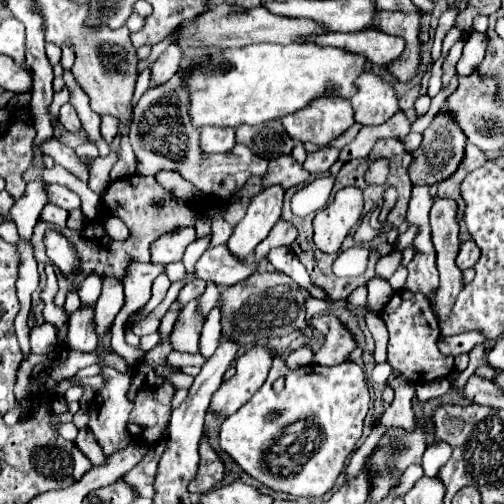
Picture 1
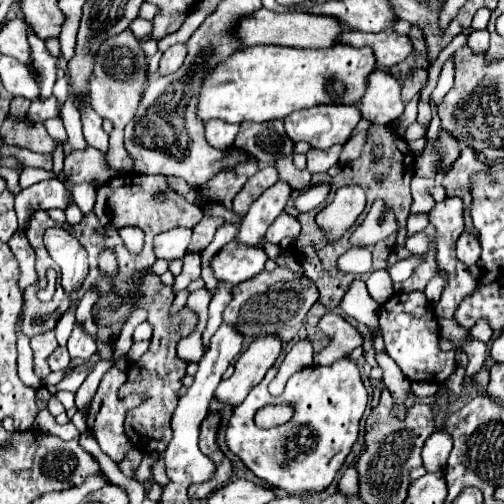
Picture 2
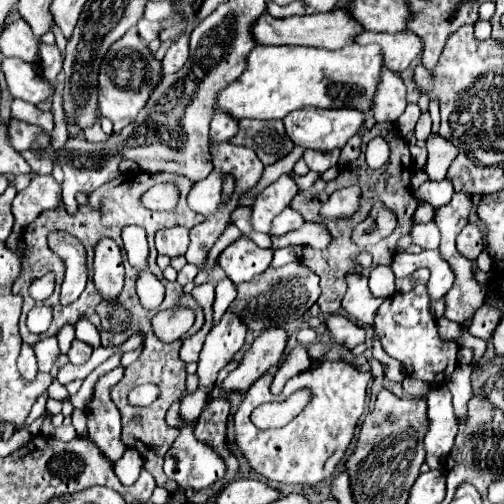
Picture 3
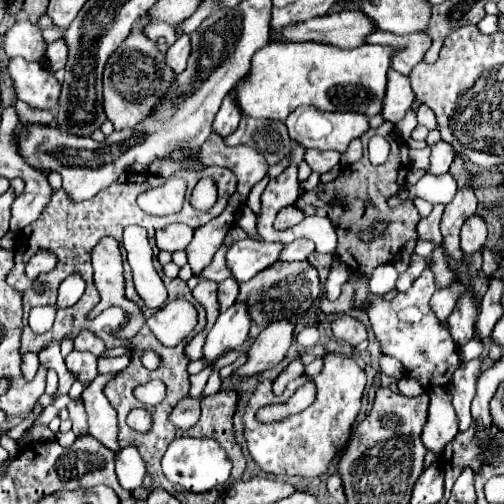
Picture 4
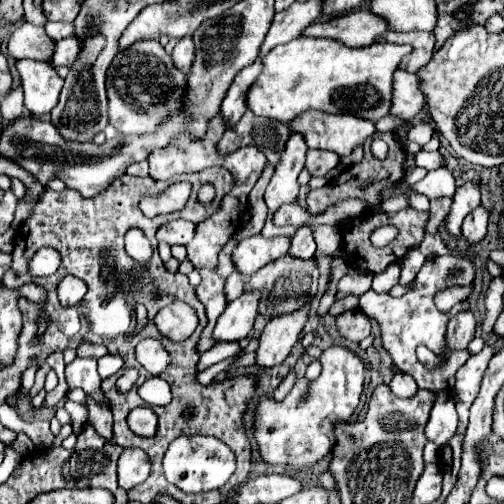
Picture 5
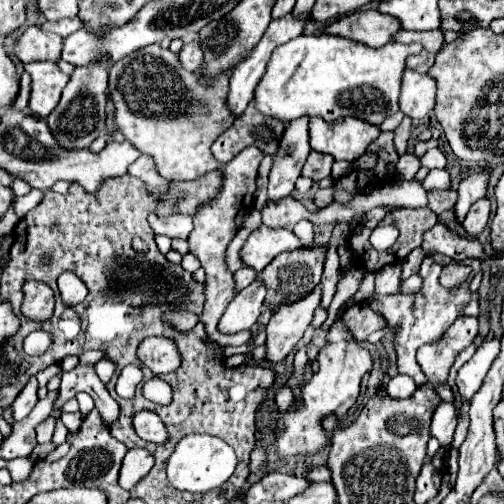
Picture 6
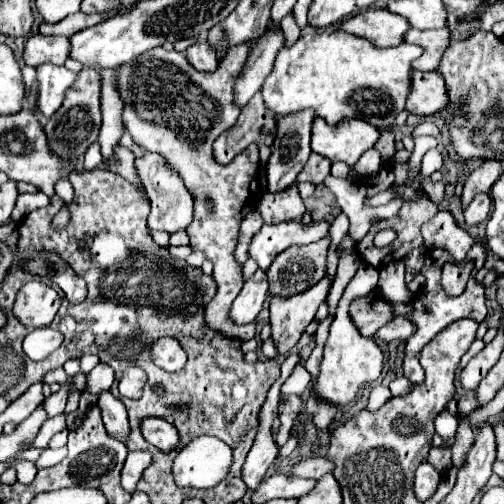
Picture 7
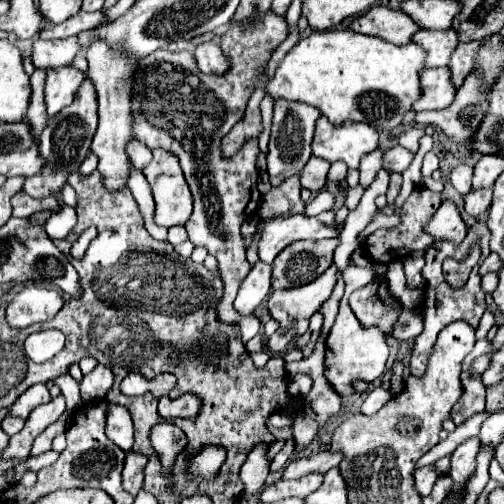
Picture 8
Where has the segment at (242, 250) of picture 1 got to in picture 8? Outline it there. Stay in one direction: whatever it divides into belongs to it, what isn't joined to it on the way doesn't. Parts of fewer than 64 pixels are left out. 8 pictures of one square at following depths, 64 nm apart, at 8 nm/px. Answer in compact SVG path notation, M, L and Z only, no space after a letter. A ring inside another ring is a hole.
M278 100L274 104L274 120L272 120L272 134L270 134L270 152L268 152L268 176L270 184L282 184L286 178L298 174L310 158L310 144L314 134L314 124L320 118L320 110L300 104L300 102L286 102Z

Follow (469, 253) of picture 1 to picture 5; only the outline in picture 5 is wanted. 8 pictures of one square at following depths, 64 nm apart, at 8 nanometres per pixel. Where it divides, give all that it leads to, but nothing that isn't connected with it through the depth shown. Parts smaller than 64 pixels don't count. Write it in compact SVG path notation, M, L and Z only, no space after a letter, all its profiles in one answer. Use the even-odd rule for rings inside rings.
M478 206L474 212L470 212L464 218L464 222L462 222L462 236L468 242L468 246L474 246L480 240L484 240L486 226L488 226L488 212L482 206Z

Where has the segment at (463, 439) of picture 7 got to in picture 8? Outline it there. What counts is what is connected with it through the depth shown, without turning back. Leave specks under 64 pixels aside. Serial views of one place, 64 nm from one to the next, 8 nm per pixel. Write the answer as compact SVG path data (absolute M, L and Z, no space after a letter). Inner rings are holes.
M474 436L474 438L468 438L464 440L452 454L452 468L450 468L450 476L454 478L454 488L452 488L452 494L458 492L464 484L464 480L468 480L472 474L474 474L474 468L476 468L476 452L480 448L480 438Z

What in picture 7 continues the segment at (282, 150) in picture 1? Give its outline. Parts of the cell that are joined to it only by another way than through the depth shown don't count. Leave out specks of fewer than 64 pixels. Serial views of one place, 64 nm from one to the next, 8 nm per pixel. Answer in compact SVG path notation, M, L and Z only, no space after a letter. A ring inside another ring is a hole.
M260 92L242 108L236 124L214 142L214 156L220 164L234 160L250 144L272 146L276 134L276 118L262 104Z

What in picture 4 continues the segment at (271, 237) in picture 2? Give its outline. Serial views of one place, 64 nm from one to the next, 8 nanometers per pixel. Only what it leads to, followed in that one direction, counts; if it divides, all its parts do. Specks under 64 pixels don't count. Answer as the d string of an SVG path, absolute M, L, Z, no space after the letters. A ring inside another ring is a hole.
M288 206L288 208L282 208L274 220L274 228L276 230L286 230L286 228L292 228L296 224L300 224L304 220L304 212L298 210L296 206Z

